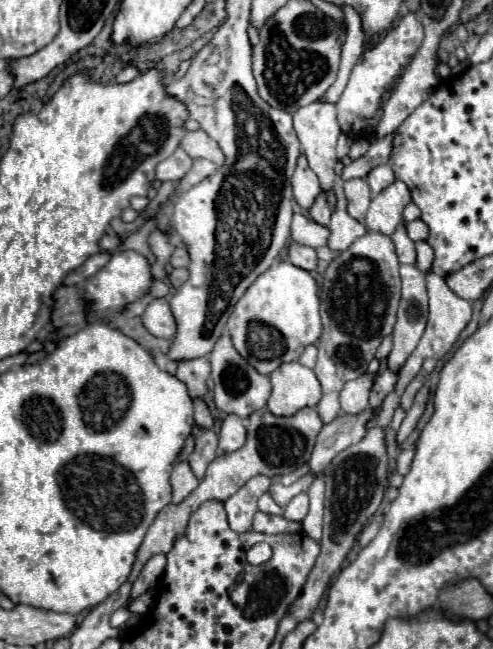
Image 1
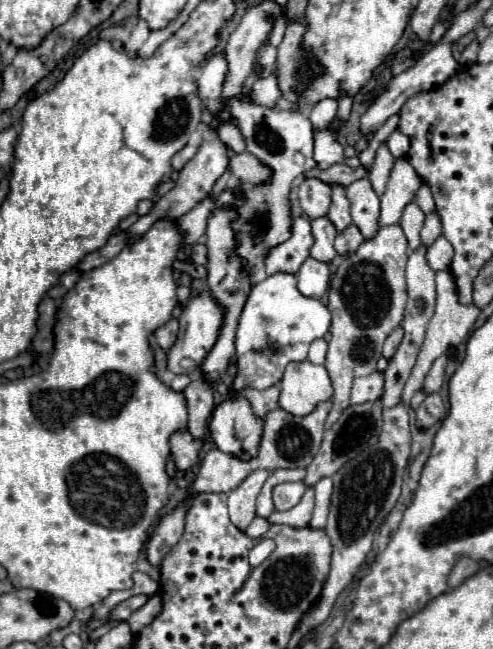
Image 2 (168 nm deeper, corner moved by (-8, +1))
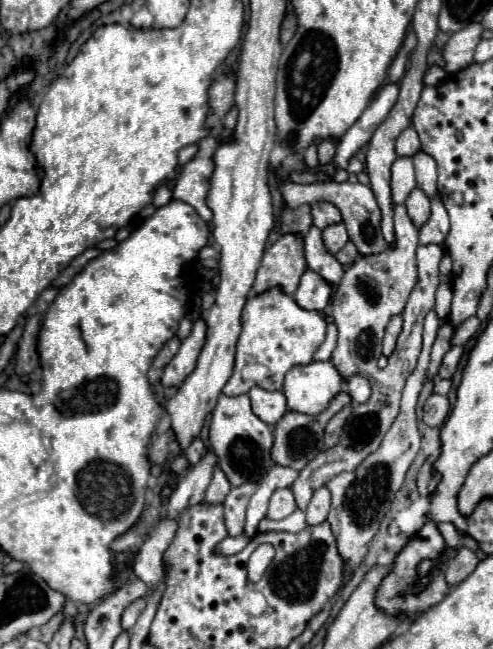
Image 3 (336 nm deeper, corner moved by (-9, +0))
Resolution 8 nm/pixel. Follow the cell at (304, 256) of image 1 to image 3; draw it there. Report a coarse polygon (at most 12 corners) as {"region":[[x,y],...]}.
{"region":[[319,274],[301,276],[295,302],[305,310],[323,312],[331,286]]}

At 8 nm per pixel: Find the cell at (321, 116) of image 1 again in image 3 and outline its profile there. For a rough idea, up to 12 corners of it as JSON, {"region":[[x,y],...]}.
{"region":[[343,222],[323,230],[323,244],[337,254],[347,242]]}

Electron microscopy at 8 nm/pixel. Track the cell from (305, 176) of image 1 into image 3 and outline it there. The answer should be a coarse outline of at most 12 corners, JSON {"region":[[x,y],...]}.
{"region":[[329,202],[311,206],[313,224],[321,230],[341,222],[341,212]]}

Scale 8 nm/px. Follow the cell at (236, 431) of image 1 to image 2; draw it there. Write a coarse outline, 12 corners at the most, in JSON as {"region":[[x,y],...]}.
{"region":[[244,397],[222,401],[212,415],[216,447],[252,459],[262,437]]}

